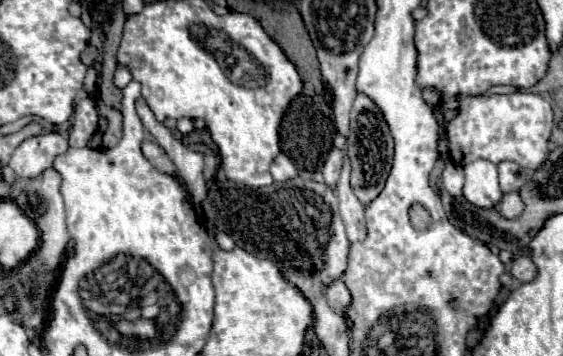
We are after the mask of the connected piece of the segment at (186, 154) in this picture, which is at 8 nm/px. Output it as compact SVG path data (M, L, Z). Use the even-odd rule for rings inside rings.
M142 96L136 100L136 112L142 124L146 126L146 130L156 138L156 142L166 150L170 160L176 164L180 180L184 180L188 192L192 194L192 202L198 206L202 198L206 196L206 180L202 174L202 154L190 150L190 146L178 140L168 126L158 122Z

